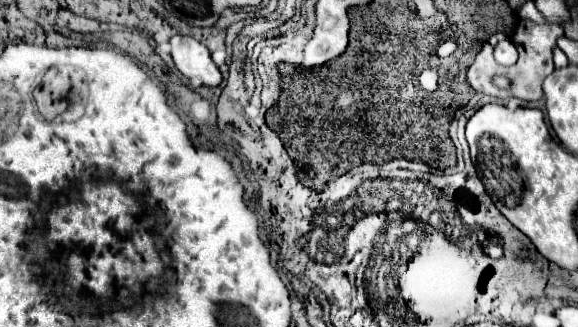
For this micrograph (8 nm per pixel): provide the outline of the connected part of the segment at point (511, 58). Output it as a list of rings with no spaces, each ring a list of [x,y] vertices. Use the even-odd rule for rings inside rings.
[[[506,38],[506,40],[500,40],[496,46],[494,46],[494,58],[498,64],[502,66],[512,66],[516,60],[518,60],[518,52],[514,48],[514,44]]]

